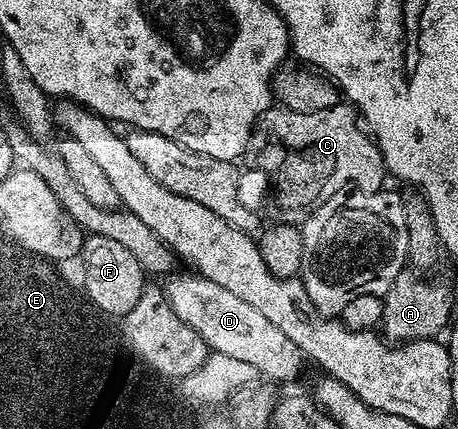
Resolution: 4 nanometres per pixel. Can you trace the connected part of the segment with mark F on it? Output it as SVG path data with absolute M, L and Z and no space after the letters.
M88 234L83 239L81 253L80 280L84 282L84 294L90 304L101 313L125 316L139 301L140 294L146 285L146 271L131 252L120 242L104 235Z

